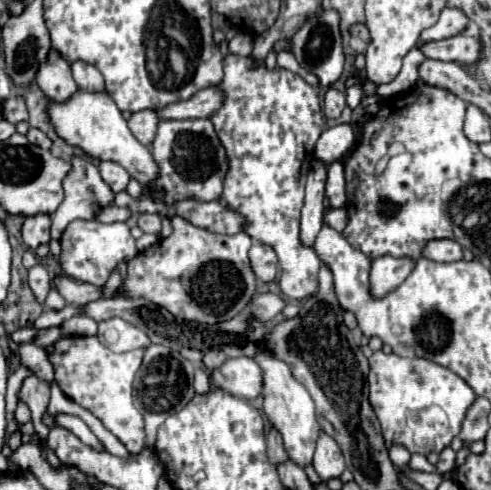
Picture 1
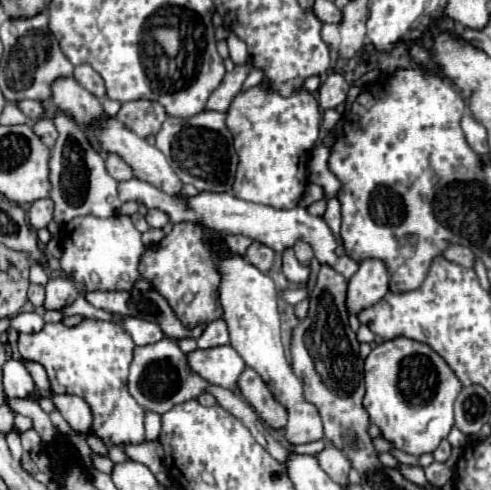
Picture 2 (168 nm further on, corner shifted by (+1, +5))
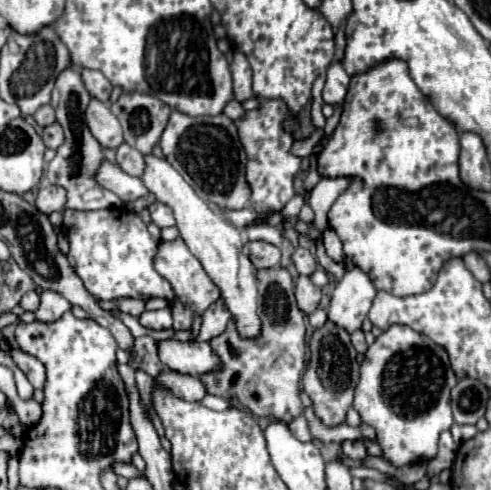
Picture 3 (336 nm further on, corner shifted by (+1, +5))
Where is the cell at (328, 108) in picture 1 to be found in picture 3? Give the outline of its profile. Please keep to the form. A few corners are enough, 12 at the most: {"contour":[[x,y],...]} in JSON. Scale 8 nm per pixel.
{"contour":[[340,62],[328,66],[322,98],[336,106],[344,100],[350,76]]}

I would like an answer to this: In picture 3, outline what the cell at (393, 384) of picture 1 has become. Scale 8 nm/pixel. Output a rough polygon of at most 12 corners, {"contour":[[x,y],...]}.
{"contour":[[394,324],[354,408],[384,460],[428,462],[454,424],[446,350]]}

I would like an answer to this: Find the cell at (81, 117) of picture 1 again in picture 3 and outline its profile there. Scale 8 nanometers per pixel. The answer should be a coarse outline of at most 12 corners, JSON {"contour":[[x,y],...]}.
{"contour":[[164,160],[144,186],[172,208],[244,338],[260,334],[256,268],[240,230]]}

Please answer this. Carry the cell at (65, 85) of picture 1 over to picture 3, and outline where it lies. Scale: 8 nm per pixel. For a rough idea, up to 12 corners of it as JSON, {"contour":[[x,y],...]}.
{"contour":[[92,98],[86,124],[102,148],[124,142],[122,126],[104,102]]}

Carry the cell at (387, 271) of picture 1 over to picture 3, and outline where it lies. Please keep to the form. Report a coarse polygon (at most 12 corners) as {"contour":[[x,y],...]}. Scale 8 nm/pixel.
{"contour":[[346,270],[328,320],[346,332],[362,328],[376,296],[370,278]]}

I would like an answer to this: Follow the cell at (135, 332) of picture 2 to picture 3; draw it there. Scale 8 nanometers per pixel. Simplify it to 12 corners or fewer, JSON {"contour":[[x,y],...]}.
{"contour":[[168,308],[144,312],[140,324],[154,330],[172,326],[172,312]]}

